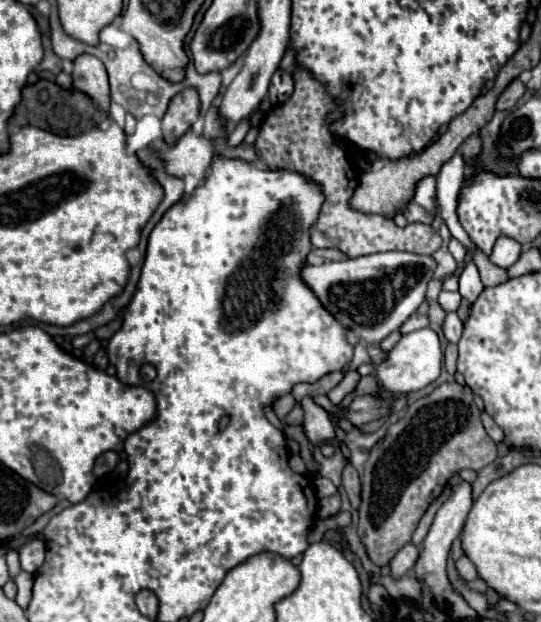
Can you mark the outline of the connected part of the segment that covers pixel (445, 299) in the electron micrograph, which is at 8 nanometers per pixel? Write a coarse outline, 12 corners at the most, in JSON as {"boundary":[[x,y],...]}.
{"boundary":[[441,291],[439,303],[445,311],[457,311],[461,295]]}

